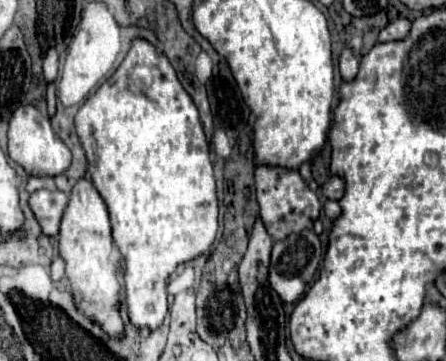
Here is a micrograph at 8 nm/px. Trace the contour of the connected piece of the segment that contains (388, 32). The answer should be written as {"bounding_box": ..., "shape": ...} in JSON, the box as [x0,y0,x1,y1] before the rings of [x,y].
{"bounding_box":[378,18,410,42],"shape":[[[396,18],[392,22],[388,22],[380,34],[378,34],[378,42],[390,42],[390,40],[398,40],[404,38],[410,30],[410,22],[406,18]]]}

